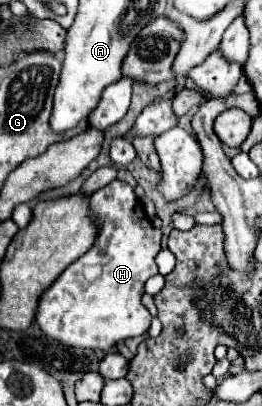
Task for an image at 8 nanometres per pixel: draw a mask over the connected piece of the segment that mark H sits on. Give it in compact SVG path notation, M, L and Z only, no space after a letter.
M123 181L105 185L89 201L99 217L97 241L41 295L35 319L45 335L63 345L109 351L117 341L149 331L153 317L141 303L141 297L145 293L145 281L157 273L155 257L161 251L161 229L153 227L133 187Z

